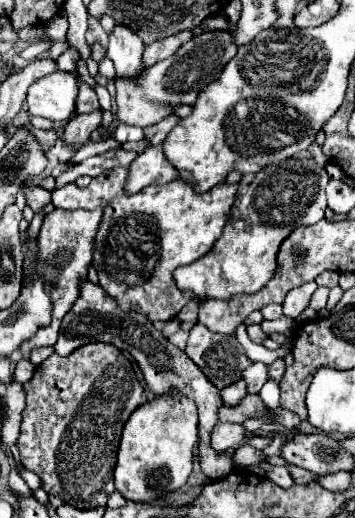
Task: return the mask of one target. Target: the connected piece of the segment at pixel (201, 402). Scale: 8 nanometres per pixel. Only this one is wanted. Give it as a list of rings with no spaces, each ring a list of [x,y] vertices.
[[[89,278],[79,286],[79,300],[75,306],[67,312],[63,318],[59,340],[55,342],[55,352],[59,356],[69,356],[75,348],[85,346],[87,342],[111,342],[119,350],[127,350],[141,366],[147,386],[157,396],[167,396],[171,392],[185,394],[187,398],[193,398],[193,402],[199,408],[199,464],[207,478],[223,478],[233,468],[233,454],[219,454],[211,448],[211,432],[219,424],[219,408],[223,406],[221,392],[207,380],[207,376],[193,364],[193,360],[173,346],[163,332],[159,332],[147,316],[135,312],[135,310],[123,310],[99,284],[93,284]]]

